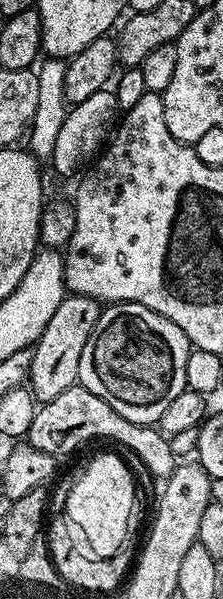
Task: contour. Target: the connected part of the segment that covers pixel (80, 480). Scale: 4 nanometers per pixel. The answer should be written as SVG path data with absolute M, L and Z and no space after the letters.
M102 452L90 460L90 465L74 481L68 494L65 515L82 531L86 544L95 552L98 560L117 556L123 550L126 531L130 528L130 519L134 516L134 476L130 468L118 456Z

